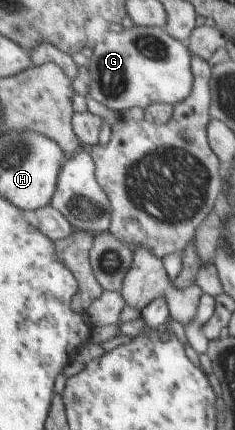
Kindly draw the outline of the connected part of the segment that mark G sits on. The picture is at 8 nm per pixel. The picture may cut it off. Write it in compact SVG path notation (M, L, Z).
M132 25L130 29L107 27L100 42L94 43L86 67L90 76L87 93L112 113L124 114L130 107L147 108L150 104L180 104L191 95L193 75L192 55L187 45L168 35L162 28Z

